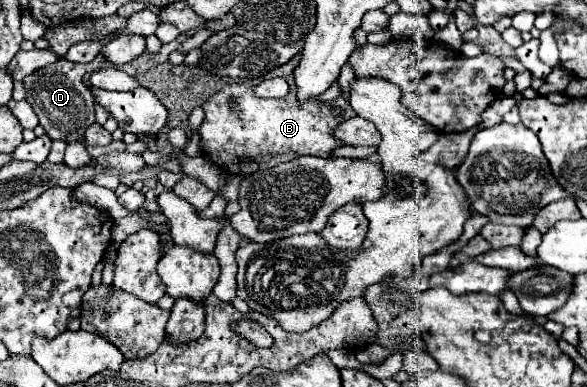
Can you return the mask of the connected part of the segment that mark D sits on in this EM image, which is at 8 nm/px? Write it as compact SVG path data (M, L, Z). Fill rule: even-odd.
M60 57L52 65L36 69L34 73L24 77L22 83L26 89L26 101L34 107L40 125L46 129L50 139L78 141L80 137L84 137L84 131L94 123L94 99L82 83L82 75L86 75L84 65L70 63Z

